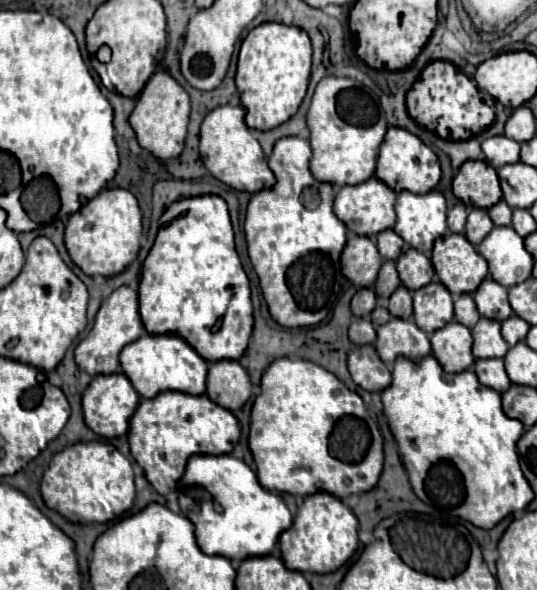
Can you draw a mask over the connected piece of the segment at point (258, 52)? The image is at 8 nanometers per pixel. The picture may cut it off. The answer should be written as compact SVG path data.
M261 23L241 43L237 63L237 89L241 103L247 109L249 129L269 131L289 121L307 91L311 71L311 41L309 35L299 27L283 23Z

